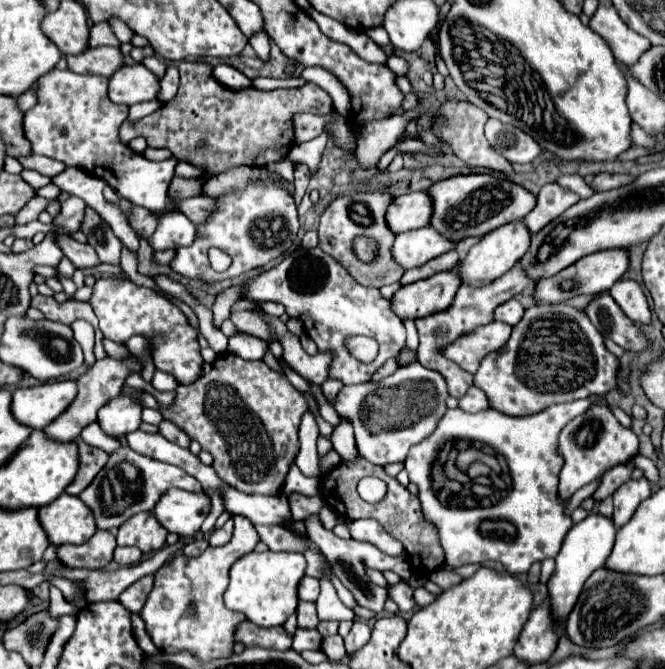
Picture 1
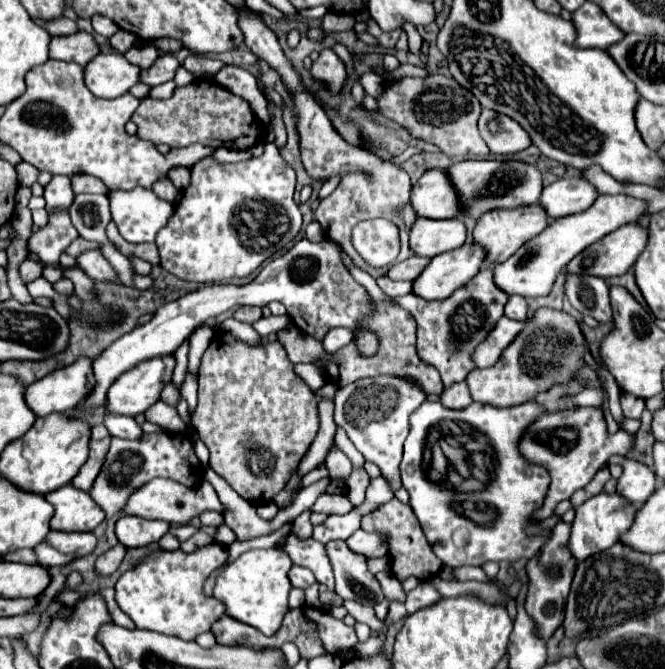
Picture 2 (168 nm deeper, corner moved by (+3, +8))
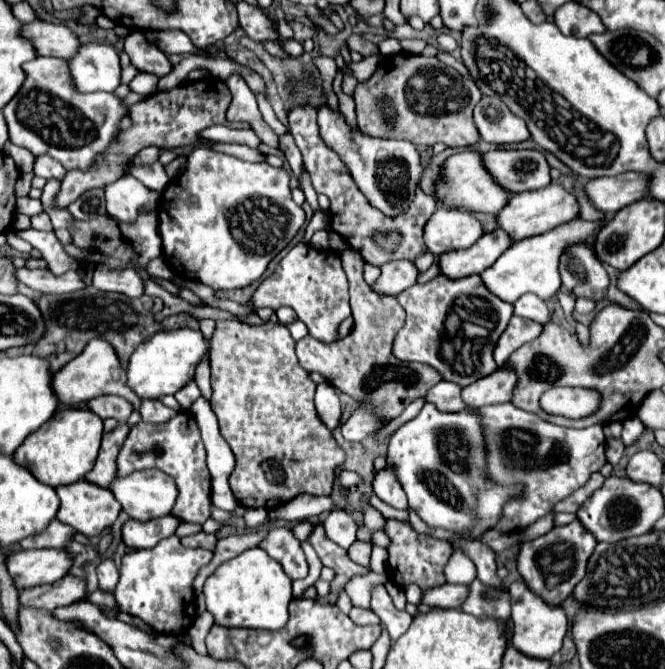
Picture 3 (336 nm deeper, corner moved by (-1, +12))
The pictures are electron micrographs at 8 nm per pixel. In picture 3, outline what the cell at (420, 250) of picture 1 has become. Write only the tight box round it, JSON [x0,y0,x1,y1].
[424,206,482,256]

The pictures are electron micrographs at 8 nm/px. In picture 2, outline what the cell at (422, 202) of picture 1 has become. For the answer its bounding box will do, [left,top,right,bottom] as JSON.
[410,170,460,218]

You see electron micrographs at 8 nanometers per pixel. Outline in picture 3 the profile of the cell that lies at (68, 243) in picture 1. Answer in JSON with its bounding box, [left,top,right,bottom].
[94,266,144,298]

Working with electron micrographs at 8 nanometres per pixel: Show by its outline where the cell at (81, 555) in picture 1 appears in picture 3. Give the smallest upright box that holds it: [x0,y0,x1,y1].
[20,518,76,548]

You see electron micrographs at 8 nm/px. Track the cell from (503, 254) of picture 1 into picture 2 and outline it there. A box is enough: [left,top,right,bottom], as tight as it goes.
[474,204,548,264]

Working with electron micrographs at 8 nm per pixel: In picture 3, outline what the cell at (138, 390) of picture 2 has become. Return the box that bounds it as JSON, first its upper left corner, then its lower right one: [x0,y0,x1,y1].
[128,328,210,398]

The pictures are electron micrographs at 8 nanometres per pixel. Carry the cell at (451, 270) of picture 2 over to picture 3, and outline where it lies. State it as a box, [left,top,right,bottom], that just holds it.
[438,228,512,278]

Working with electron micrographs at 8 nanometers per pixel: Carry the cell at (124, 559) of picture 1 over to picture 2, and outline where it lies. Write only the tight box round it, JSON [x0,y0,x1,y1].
[96,544,128,574]

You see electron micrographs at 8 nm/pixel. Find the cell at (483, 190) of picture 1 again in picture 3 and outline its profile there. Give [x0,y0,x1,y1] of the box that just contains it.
[484,150,550,194]

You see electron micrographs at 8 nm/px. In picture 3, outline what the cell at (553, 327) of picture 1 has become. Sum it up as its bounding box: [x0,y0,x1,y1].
[462,368,516,408]

